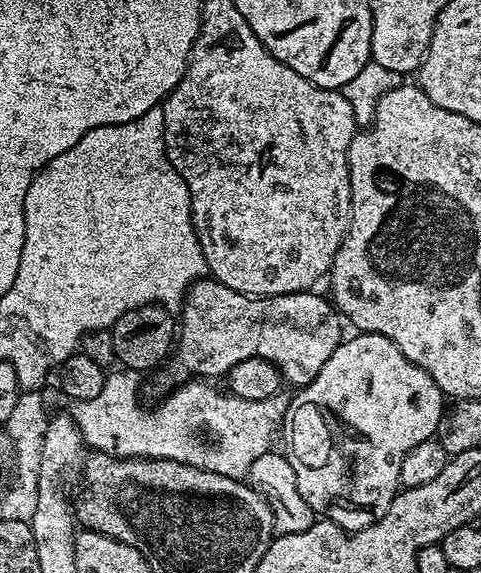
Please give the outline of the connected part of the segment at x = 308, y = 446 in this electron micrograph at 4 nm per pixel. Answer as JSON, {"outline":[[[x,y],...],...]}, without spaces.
{"outline":[[[354,333],[351,336],[351,339],[350,336],[343,338],[336,353],[332,353],[332,357],[328,357],[328,361],[324,361],[324,369],[320,369],[320,373],[316,373],[314,380],[295,394],[298,395],[295,399],[289,400],[288,420],[290,419],[290,424],[286,427],[286,439],[290,442],[288,458],[292,465],[292,473],[296,473],[296,485],[300,485],[300,497],[304,497],[304,501],[308,501],[315,516],[340,525],[349,532],[364,529],[380,517],[384,517],[384,513],[388,513],[394,496],[400,490],[400,465],[404,461],[404,457],[412,449],[416,449],[416,445],[437,436],[438,423],[444,414],[444,406],[442,407],[444,396],[436,385],[436,381],[432,381],[432,377],[424,369],[420,369],[420,365],[408,361],[408,357],[404,357],[404,353],[400,353],[400,349],[396,349],[396,345],[392,345],[392,341],[388,341],[388,337],[365,333]]]}

